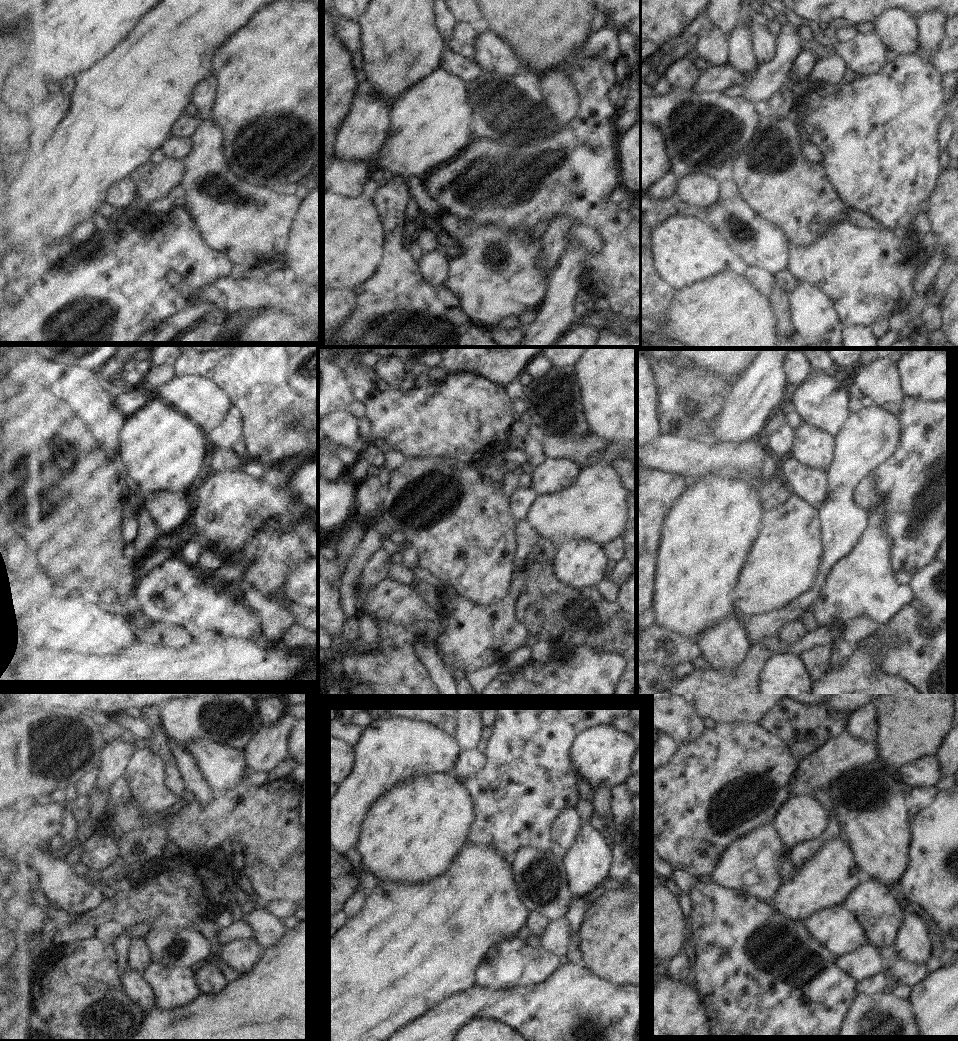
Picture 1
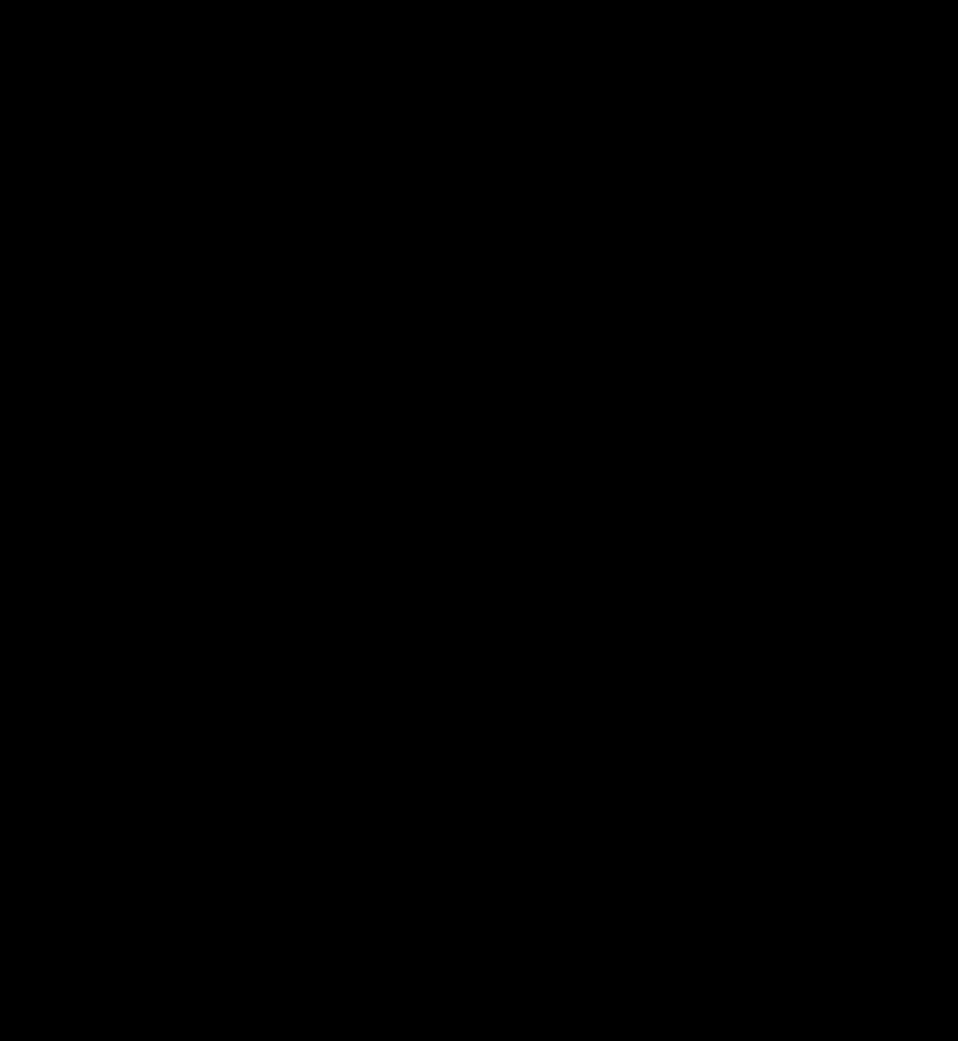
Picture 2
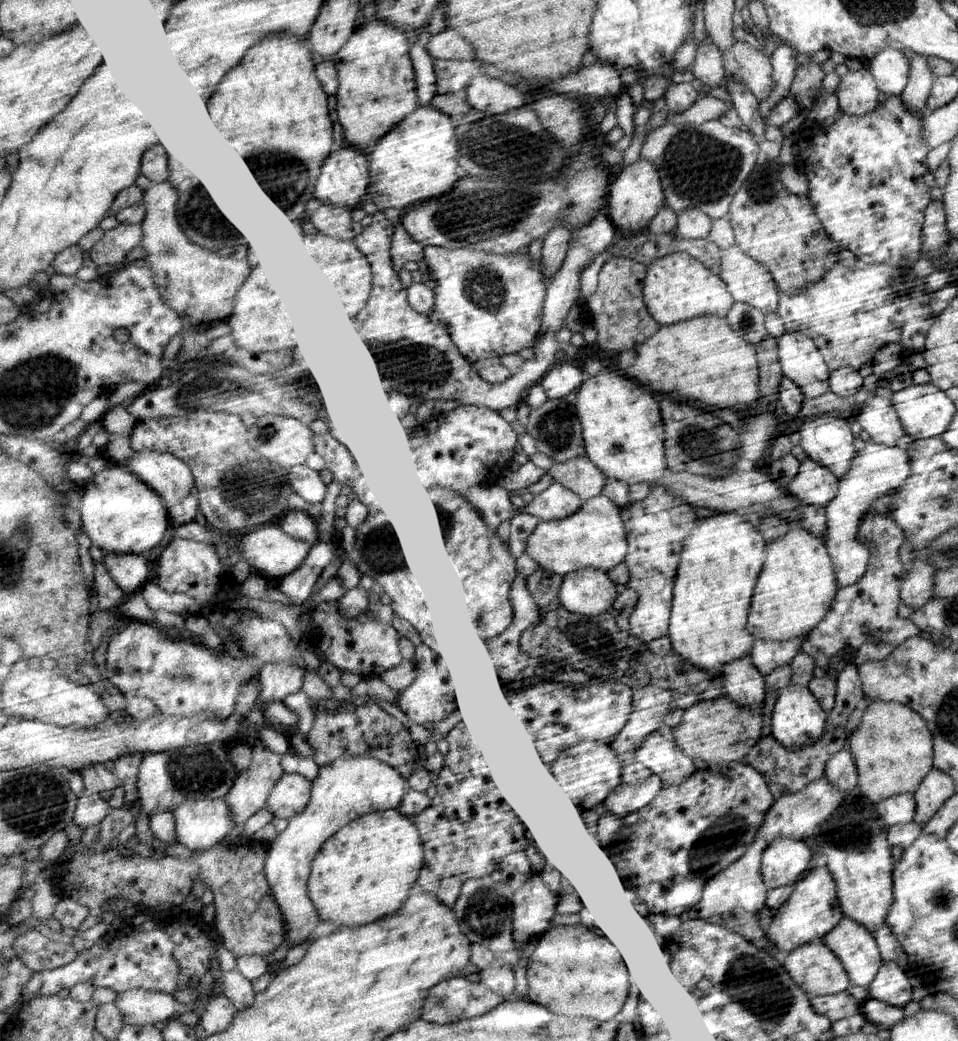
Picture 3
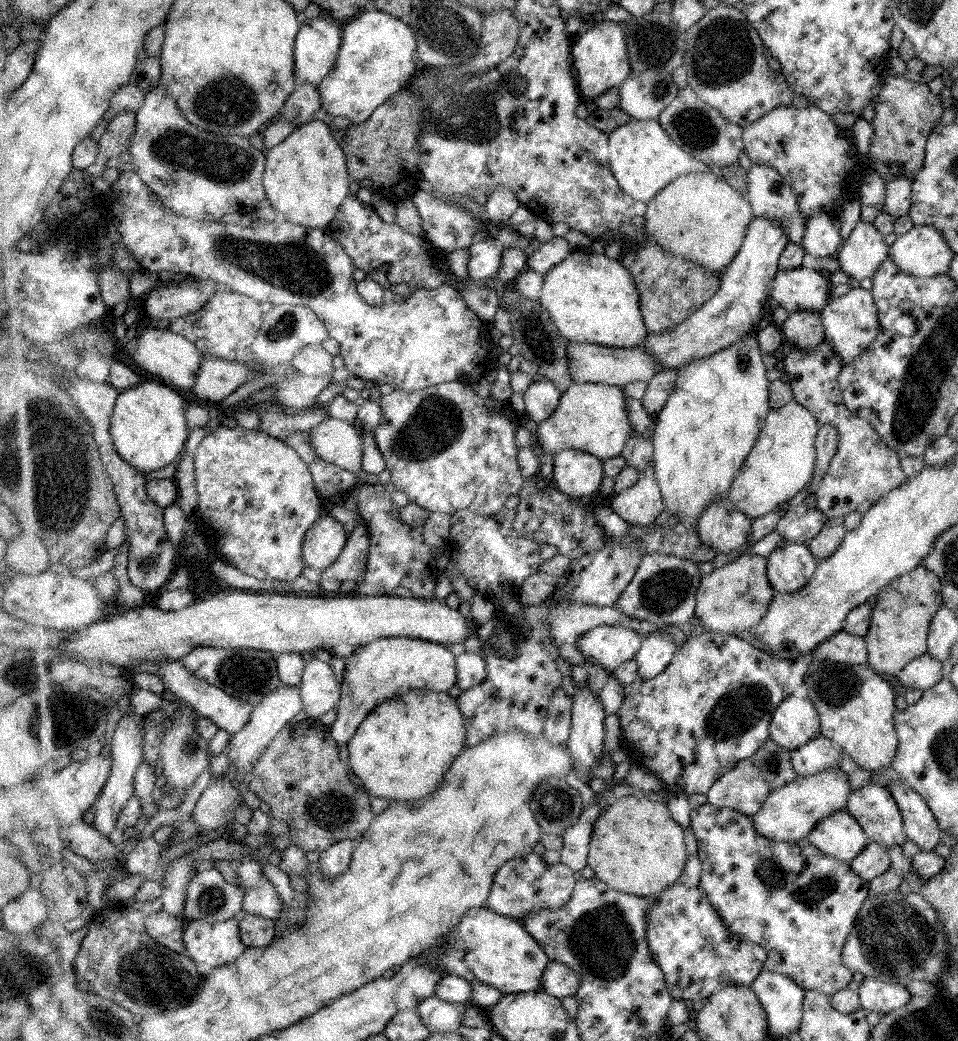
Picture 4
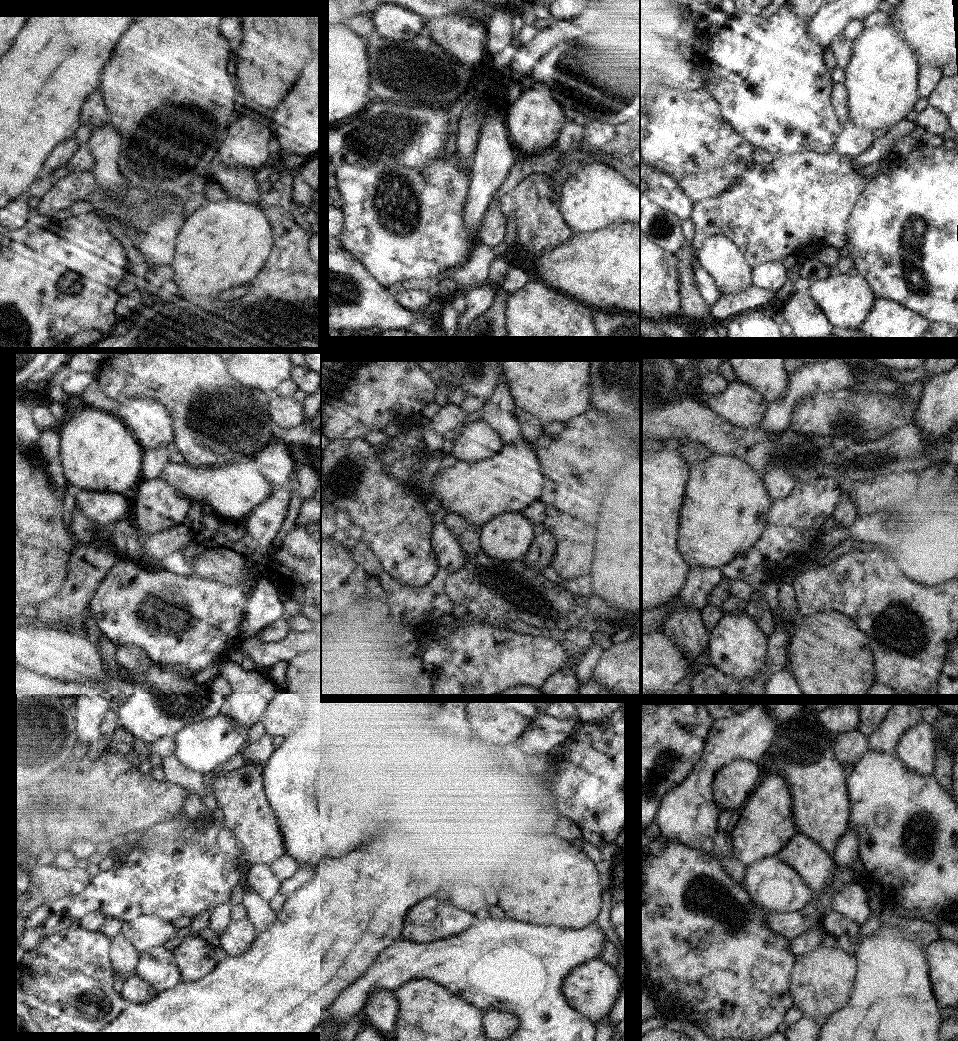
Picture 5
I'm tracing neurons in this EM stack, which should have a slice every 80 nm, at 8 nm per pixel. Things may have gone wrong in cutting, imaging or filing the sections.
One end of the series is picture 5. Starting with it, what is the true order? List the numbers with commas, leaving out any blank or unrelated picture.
5, 3, 1, 4

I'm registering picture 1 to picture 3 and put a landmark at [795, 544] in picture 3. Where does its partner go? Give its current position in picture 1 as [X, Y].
[789, 512]

